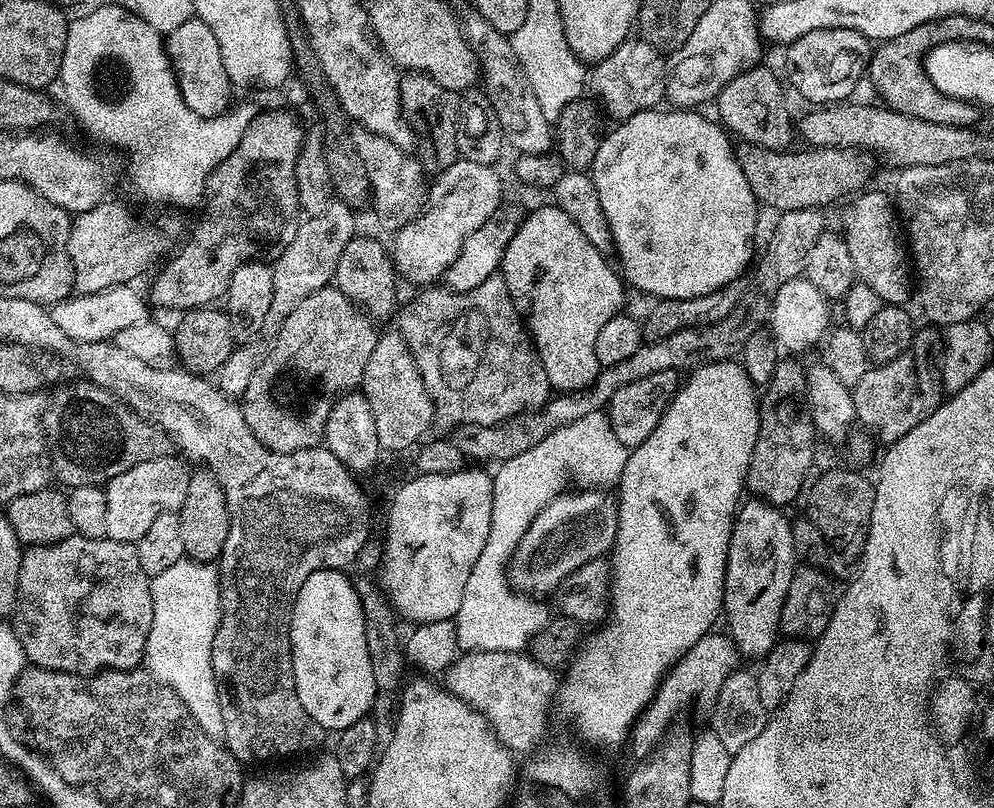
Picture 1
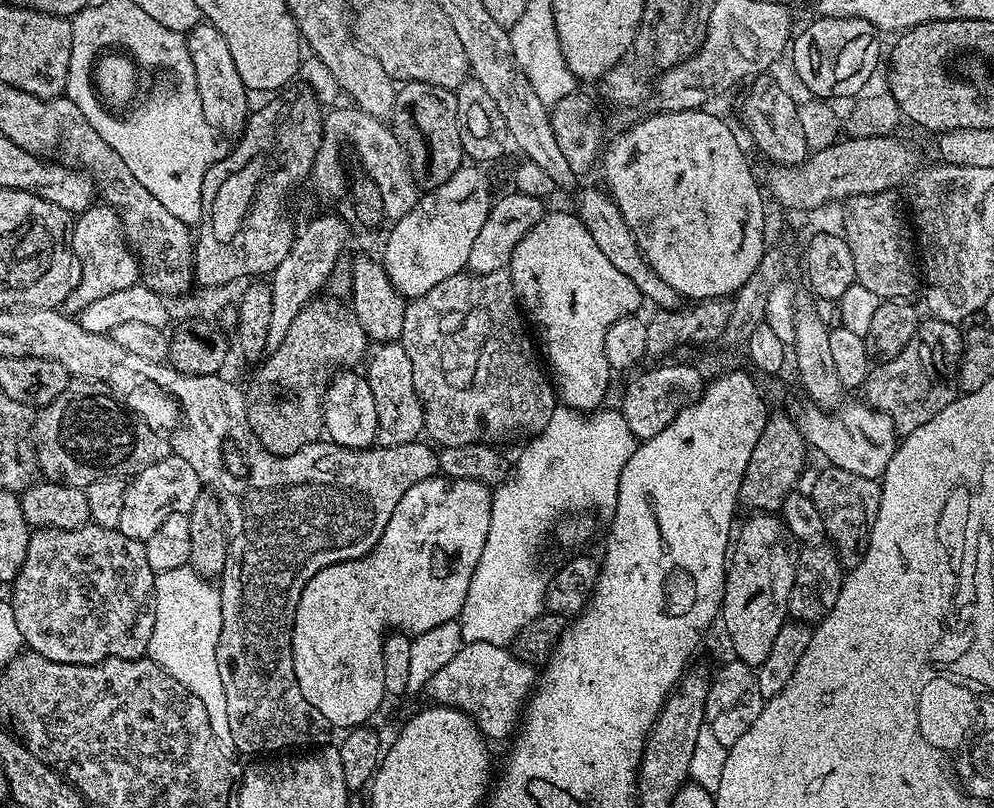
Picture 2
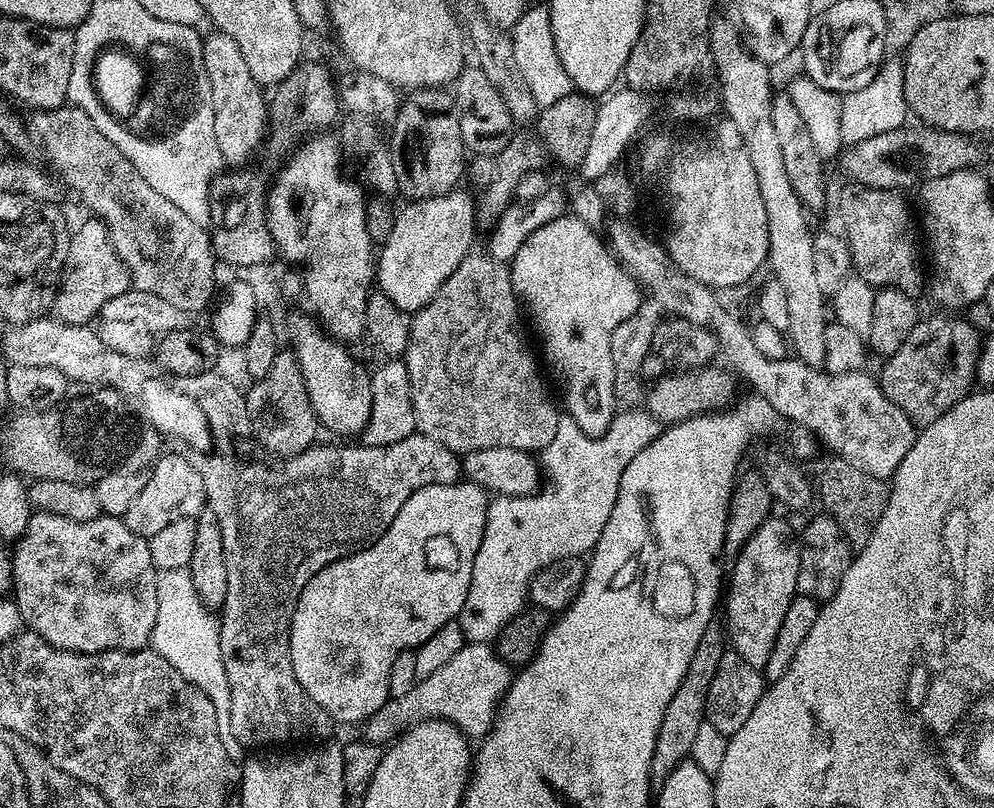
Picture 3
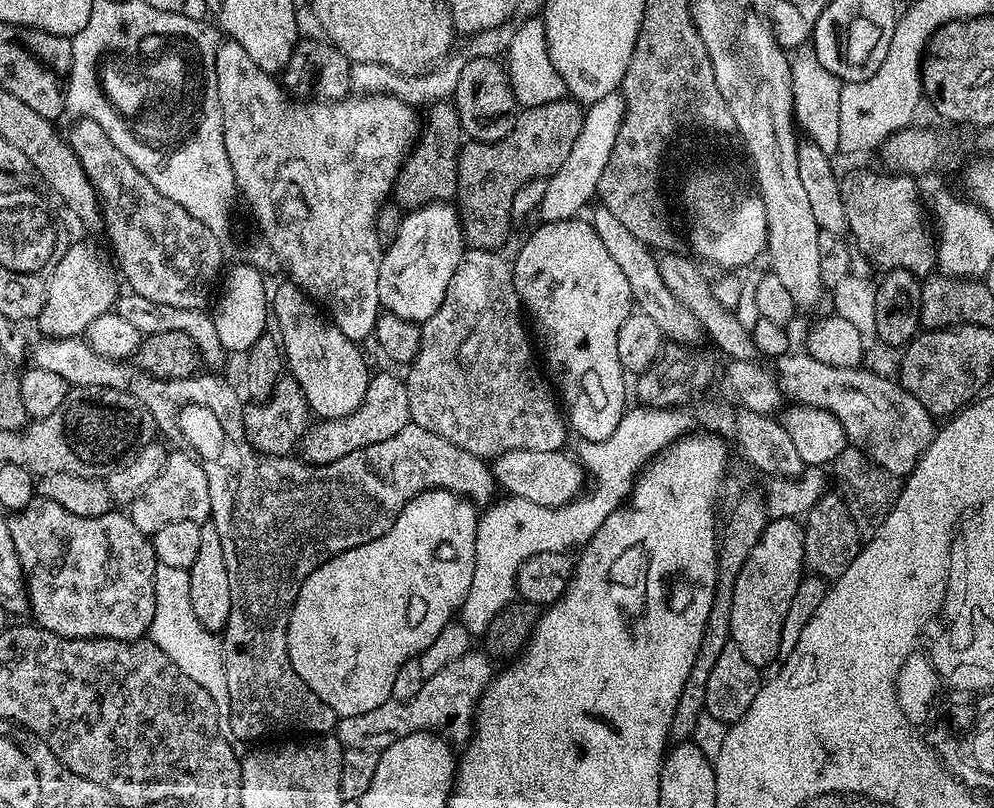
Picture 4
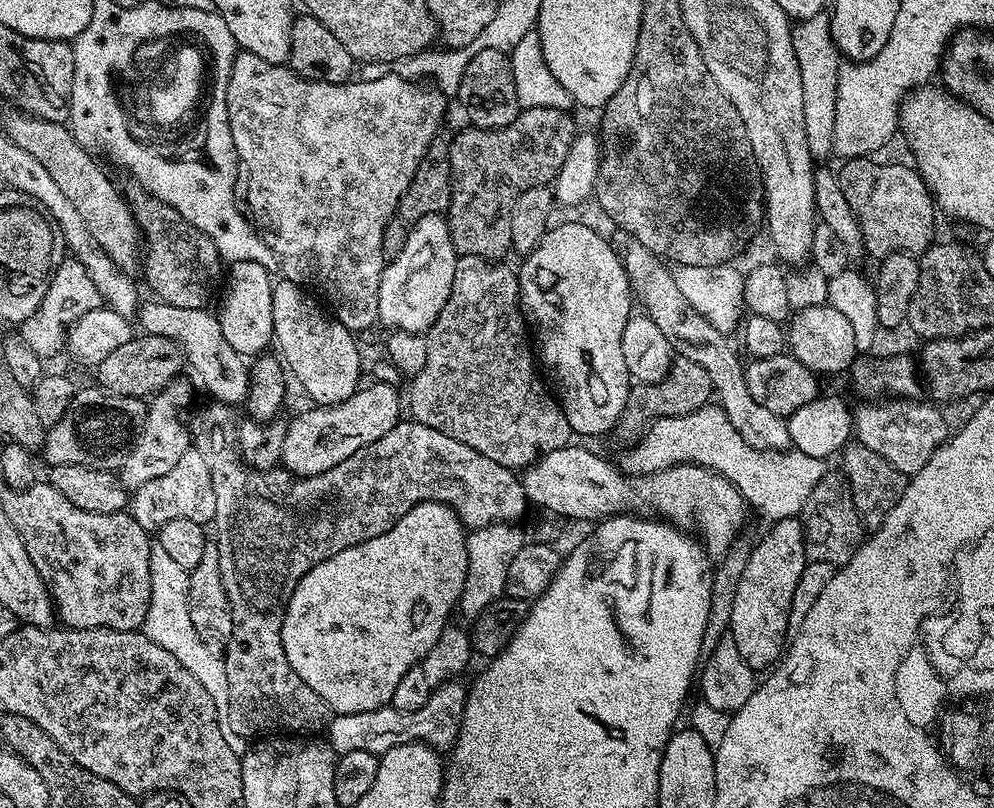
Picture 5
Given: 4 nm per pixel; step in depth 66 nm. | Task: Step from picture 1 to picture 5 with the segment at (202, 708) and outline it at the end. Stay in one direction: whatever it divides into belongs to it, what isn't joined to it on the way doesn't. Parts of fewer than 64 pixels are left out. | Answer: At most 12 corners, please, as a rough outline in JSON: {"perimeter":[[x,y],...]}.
{"perimeter":[[150,550],[143,631],[202,682],[230,733],[219,651],[190,622],[189,569]]}

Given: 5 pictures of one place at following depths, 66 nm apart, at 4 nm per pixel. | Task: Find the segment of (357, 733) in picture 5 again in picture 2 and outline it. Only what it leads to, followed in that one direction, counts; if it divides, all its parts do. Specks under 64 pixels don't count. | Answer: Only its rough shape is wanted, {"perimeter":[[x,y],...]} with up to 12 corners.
{"perimeter":[[474,642],[430,678],[433,705],[489,741],[521,723],[537,679],[505,645]]}

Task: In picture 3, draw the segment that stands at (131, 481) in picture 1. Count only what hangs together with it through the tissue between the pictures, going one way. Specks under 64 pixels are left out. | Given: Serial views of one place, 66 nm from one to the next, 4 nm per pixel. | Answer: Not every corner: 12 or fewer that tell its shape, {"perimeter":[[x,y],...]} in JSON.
{"perimeter":[[182,454],[161,455],[122,518],[134,534],[158,534],[195,518],[208,499]]}

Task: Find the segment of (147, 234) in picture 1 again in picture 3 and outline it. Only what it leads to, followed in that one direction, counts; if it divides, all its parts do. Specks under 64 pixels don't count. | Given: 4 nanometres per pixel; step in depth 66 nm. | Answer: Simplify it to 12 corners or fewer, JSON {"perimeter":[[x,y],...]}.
{"perimeter":[[101,220],[75,225],[54,312],[91,325],[129,291]]}

